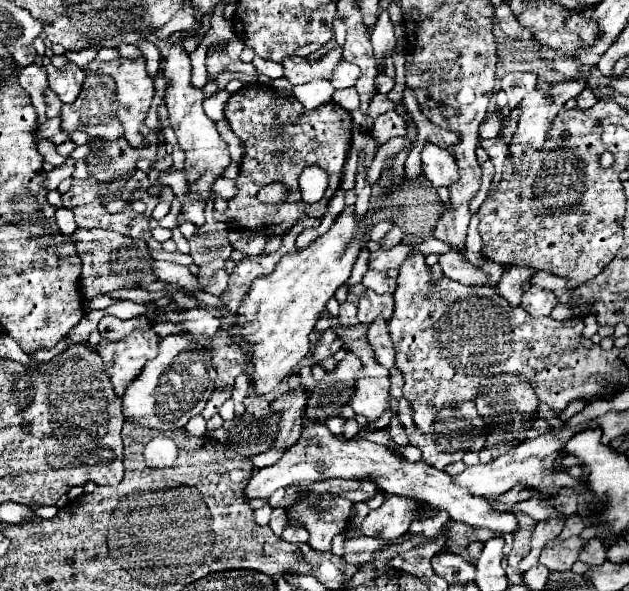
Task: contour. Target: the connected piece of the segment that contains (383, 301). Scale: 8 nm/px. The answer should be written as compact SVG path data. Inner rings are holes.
M363 291L361 299L359 299L359 321L361 323L373 323L375 317L383 317L385 321L389 321L389 317L393 315L393 297L391 295L377 295L373 291Z

